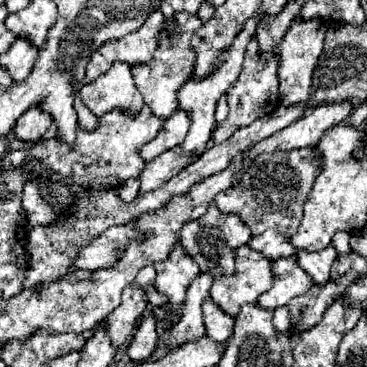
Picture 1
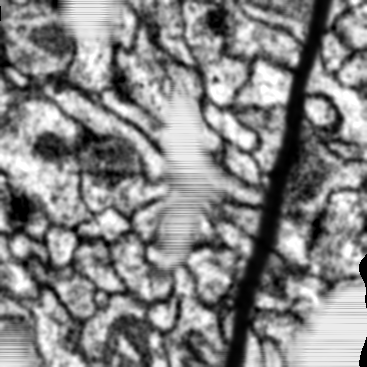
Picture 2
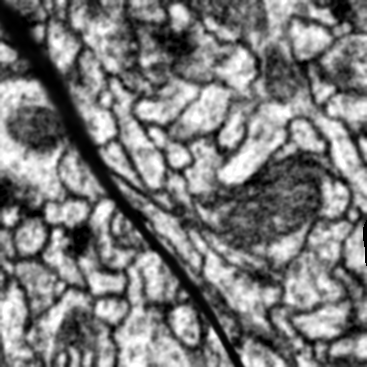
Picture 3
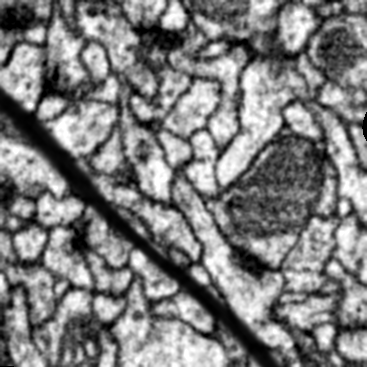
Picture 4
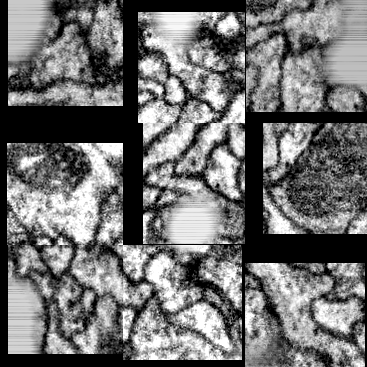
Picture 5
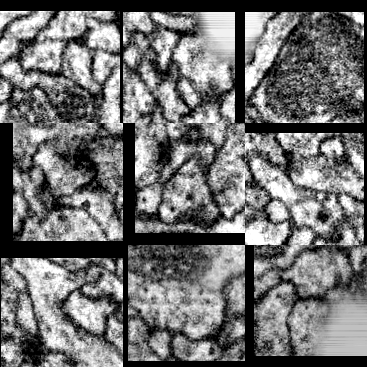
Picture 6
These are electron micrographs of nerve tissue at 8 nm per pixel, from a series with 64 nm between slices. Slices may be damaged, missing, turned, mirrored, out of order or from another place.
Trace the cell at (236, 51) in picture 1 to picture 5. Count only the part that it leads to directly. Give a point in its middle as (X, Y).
(222, 171)

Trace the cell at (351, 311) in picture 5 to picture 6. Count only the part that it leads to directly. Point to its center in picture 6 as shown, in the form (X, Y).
(91, 315)

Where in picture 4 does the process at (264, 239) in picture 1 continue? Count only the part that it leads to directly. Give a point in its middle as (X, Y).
(48, 212)

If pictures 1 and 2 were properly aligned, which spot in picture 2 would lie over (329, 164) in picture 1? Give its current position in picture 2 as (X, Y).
(52, 138)

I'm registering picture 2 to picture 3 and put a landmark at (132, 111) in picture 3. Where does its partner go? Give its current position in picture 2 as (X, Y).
(190, 94)

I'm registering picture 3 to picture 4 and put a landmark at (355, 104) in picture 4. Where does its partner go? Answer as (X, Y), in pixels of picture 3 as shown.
(360, 121)

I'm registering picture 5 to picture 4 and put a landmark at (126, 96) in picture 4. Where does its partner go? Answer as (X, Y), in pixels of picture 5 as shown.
(185, 97)

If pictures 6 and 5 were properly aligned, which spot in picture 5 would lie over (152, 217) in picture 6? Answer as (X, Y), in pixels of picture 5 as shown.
(25, 90)

